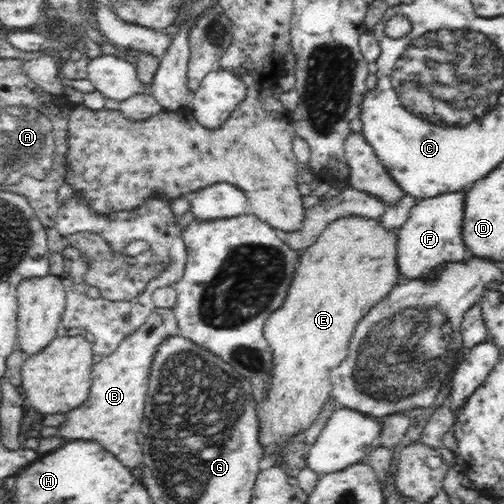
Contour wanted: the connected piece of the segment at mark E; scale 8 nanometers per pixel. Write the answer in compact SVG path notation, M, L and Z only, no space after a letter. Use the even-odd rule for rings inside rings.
M344 216L344 218L338 218L334 222L330 222L328 226L320 233L320 236L316 239L316 242L312 246L303 249L298 260L298 268L293 273L291 279L290 288L288 290L288 296L284 300L283 306L280 306L274 314L268 316L268 320L264 322L264 338L272 349L272 363L274 368L271 370L269 376L270 384L268 384L268 390L266 394L262 396L262 400L256 400L256 414L258 419L258 425L260 425L260 438L259 443L266 448L266 454L275 456L279 452L279 447L284 446L285 443L291 442L297 435L303 434L308 427L318 418L318 414L324 405L329 401L331 396L331 379L329 378L331 370L340 366L341 363L348 357L349 344L354 335L355 328L358 322L368 314L369 310L380 303L384 298L388 297L392 288L402 282L399 278L399 270L396 264L397 261L397 231L386 230L381 224L379 219L376 218L364 218L363 216Z

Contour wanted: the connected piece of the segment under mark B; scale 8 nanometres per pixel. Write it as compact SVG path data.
M154 309L147 322L132 335L126 336L117 350L103 357L93 366L90 394L78 408L65 413L66 422L58 427L61 438L68 440L90 440L103 446L116 456L124 466L142 466L141 444L136 434L140 432L147 397L148 379L152 360L158 345L171 336L180 335L180 327L173 309Z

